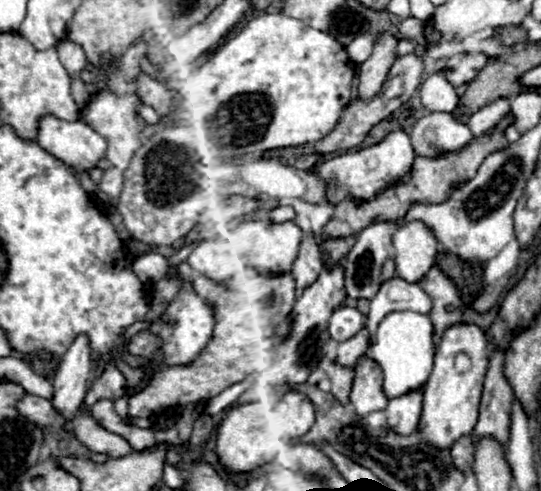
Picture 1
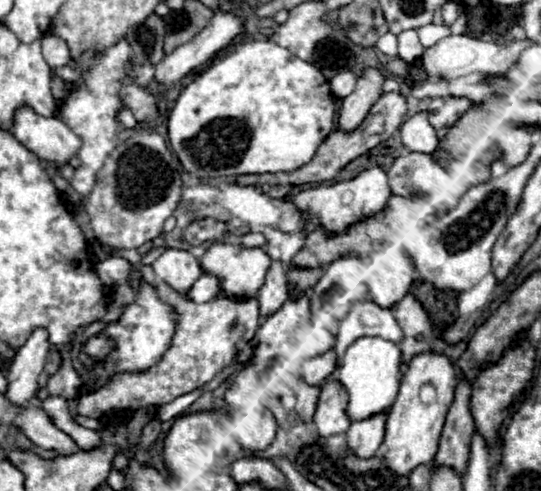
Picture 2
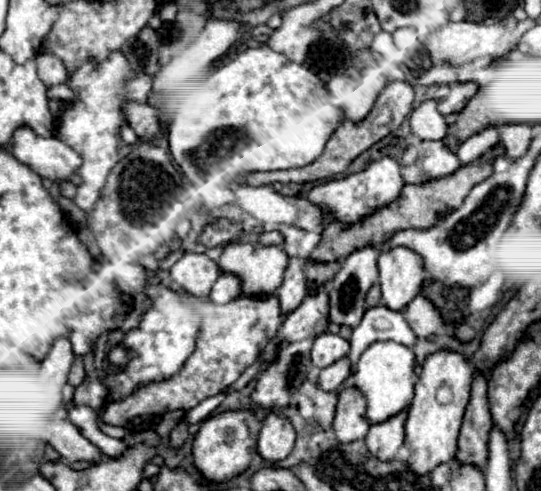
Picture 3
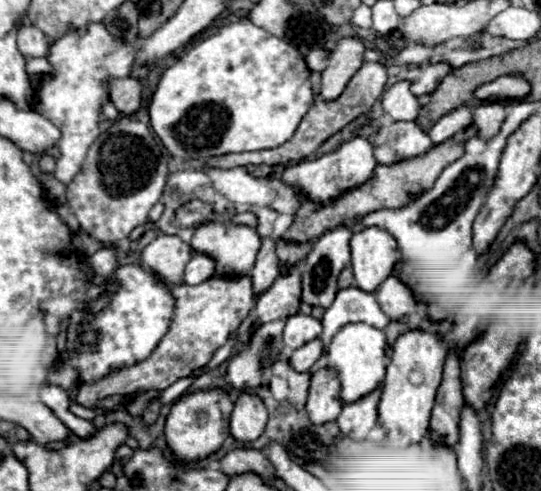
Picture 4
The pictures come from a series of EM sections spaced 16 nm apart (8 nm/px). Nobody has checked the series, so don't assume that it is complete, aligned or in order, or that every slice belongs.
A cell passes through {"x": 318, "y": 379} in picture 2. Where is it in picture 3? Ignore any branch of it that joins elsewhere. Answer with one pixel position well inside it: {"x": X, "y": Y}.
{"x": 330, "y": 378}

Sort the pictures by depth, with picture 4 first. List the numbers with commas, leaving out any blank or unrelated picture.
4, 3, 2, 1

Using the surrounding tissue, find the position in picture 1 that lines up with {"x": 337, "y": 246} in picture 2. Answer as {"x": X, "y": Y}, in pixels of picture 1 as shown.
{"x": 367, "y": 212}

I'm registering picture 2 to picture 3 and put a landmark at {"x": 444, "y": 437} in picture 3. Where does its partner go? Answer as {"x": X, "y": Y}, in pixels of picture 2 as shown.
{"x": 425, "y": 437}

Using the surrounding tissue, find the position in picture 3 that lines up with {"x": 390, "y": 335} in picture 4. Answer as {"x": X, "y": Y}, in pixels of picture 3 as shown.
{"x": 418, "y": 353}

